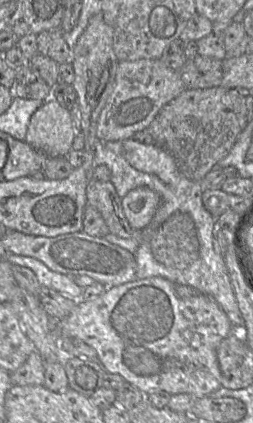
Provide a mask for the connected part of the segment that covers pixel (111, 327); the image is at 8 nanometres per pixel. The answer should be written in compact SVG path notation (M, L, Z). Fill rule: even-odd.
M151 277L135 279L131 282L107 287L102 295L92 300L77 301L76 307L67 317L54 322L59 340L61 337L75 337L81 339L97 351L98 361L107 372L121 375L127 382L137 387L144 394L149 394L153 391L166 391L171 395L189 394L195 399L208 396L221 387L222 372L217 358L217 349L220 343L233 332L233 325L227 314L212 297L205 294L198 294L189 298L180 298L176 294L175 286L176 284L165 278Z

